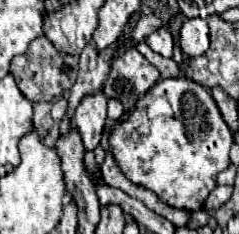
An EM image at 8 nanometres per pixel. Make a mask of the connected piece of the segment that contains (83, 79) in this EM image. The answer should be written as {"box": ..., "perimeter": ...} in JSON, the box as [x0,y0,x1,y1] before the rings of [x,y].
{"box":[59,45,117,137],"perimeter":[[[87,45],[79,57],[79,75],[77,75],[77,81],[75,85],[71,87],[69,91],[69,107],[67,107],[67,113],[63,117],[63,121],[59,123],[59,137],[67,135],[71,129],[73,129],[73,123],[71,123],[71,117],[77,109],[77,105],[81,103],[81,99],[85,95],[95,95],[97,91],[101,91],[103,83],[105,83],[105,77],[109,75],[109,65],[111,65],[111,59],[113,55],[117,53],[117,45],[111,45],[105,53],[95,53],[93,45]]]}

